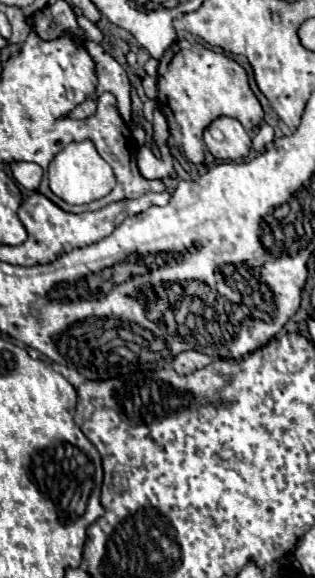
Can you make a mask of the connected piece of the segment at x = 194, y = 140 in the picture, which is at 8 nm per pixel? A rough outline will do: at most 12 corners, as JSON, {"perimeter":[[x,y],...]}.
{"perimeter":[[178,40],[160,58],[158,108],[204,164],[210,122],[262,124],[246,70]]}

